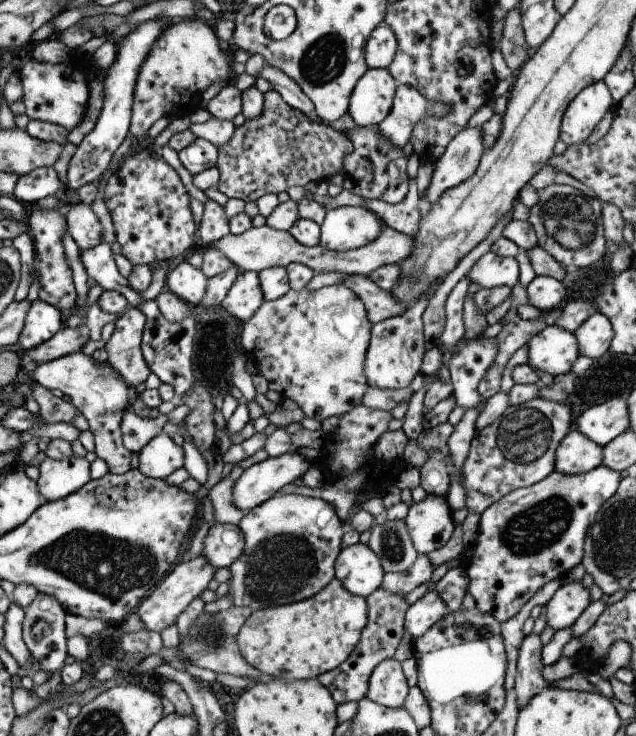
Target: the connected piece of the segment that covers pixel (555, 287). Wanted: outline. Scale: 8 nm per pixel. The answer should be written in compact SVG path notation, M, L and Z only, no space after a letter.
M535 275L526 285L529 306L534 306L545 314L563 300L565 290L560 281L549 275Z

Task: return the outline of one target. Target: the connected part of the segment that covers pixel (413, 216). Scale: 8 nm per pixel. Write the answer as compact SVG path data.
M411 178L408 181L408 191L401 202L389 204L383 200L370 198L362 198L362 201L366 209L384 218L385 226L411 238L415 234L421 218L417 211L418 197L416 180Z

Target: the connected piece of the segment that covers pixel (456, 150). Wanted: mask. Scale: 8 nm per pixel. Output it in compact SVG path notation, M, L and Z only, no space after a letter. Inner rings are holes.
M465 127L449 141L442 154L435 160L424 198L430 204L451 187L463 182L477 168L484 148L479 127Z

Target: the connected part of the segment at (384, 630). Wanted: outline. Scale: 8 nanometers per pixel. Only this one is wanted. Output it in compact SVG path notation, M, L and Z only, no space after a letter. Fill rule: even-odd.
M379 587L364 599L367 607L367 620L354 650L347 657L347 660L343 661L337 668L324 672L317 678L330 692L331 698L336 704L346 701L358 702L366 696L368 678L372 668L379 661L393 656L404 629L404 614L409 608L404 596L391 594Z

